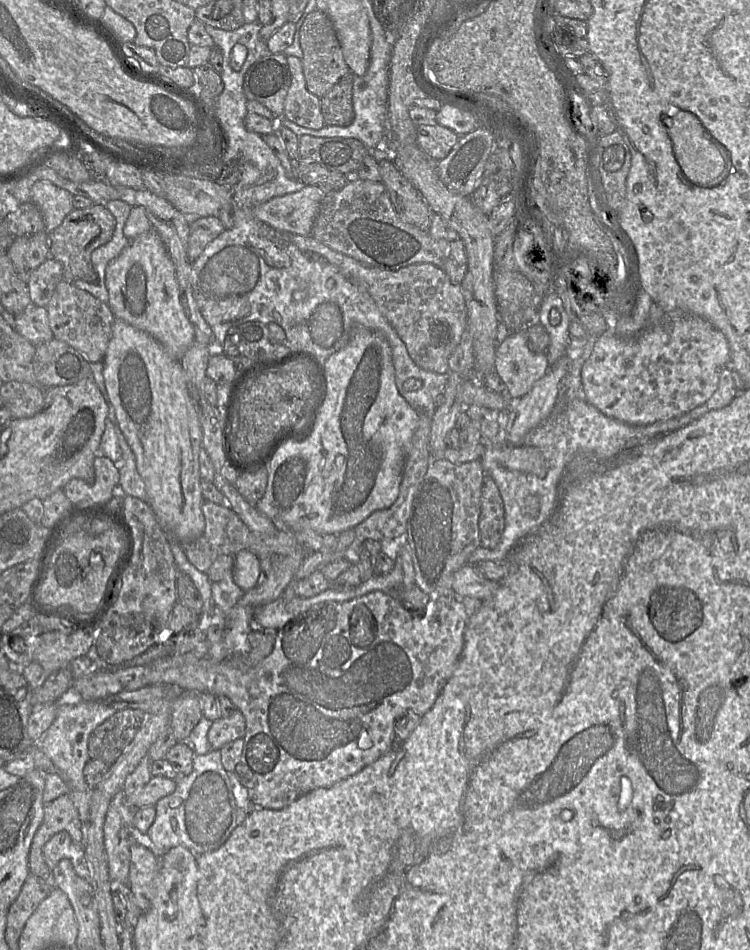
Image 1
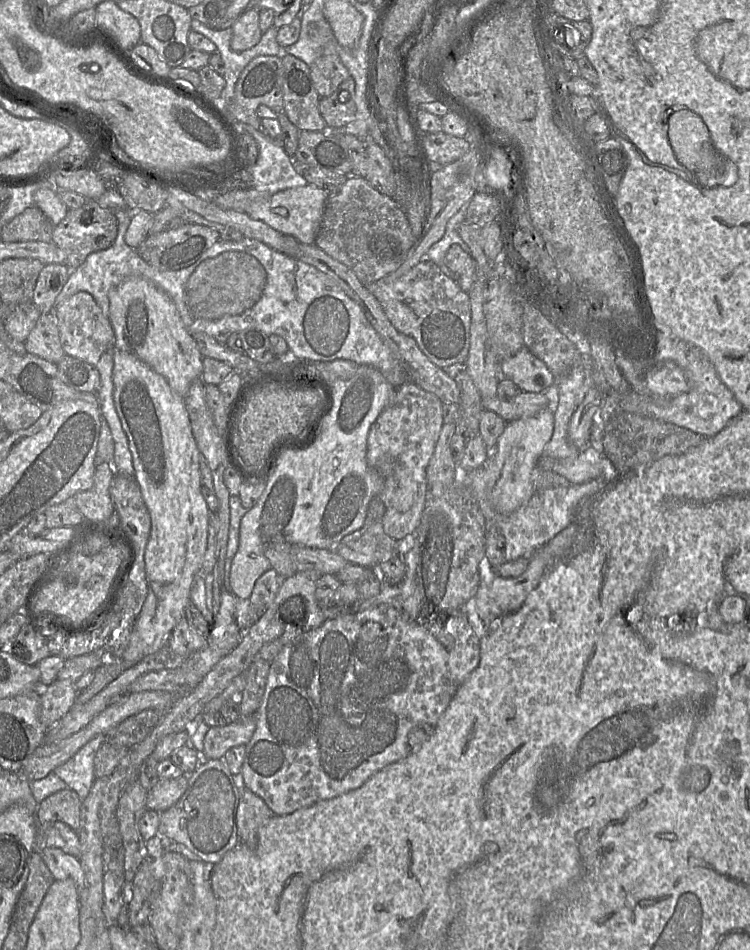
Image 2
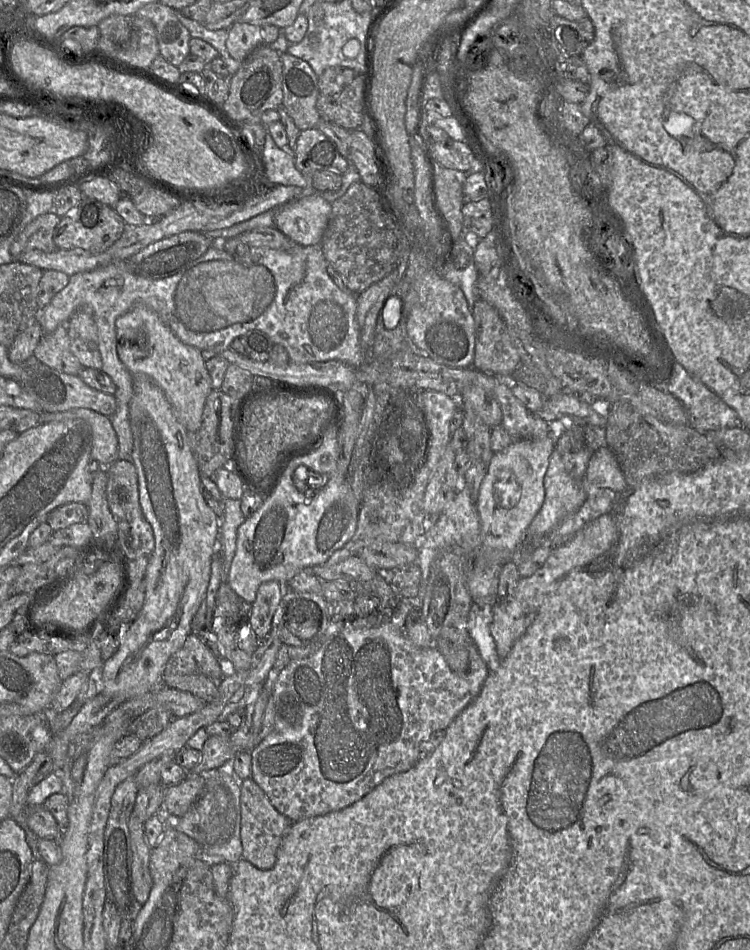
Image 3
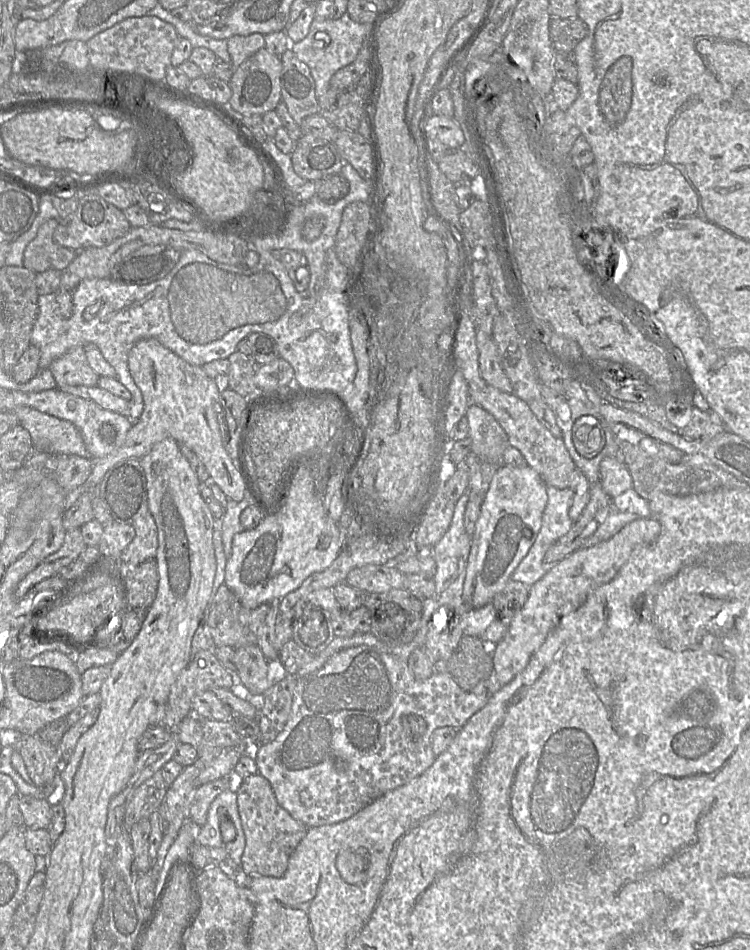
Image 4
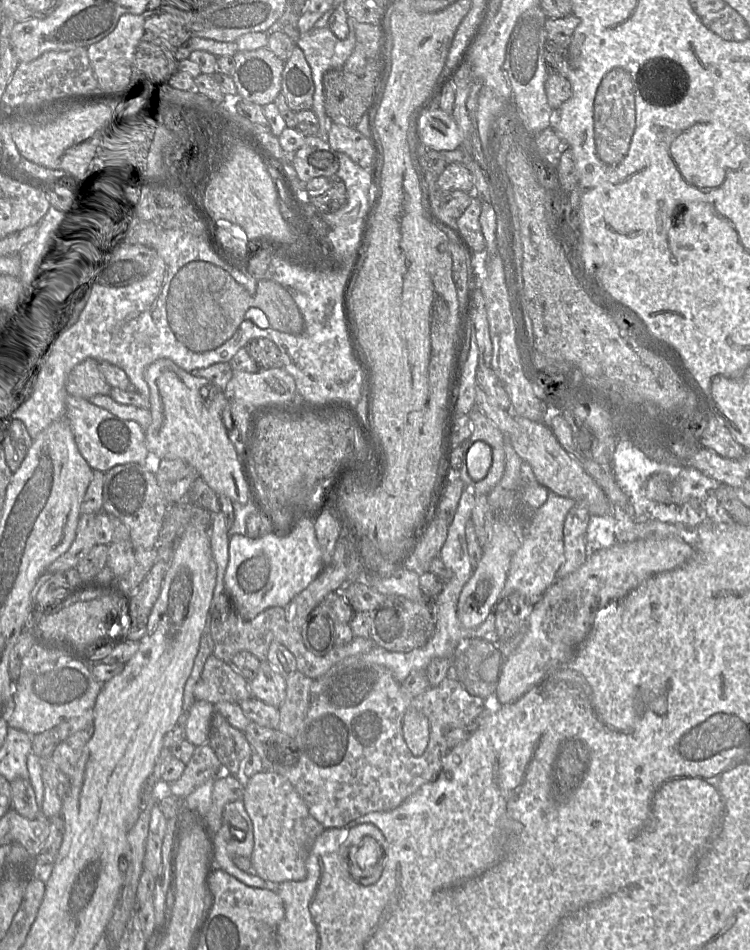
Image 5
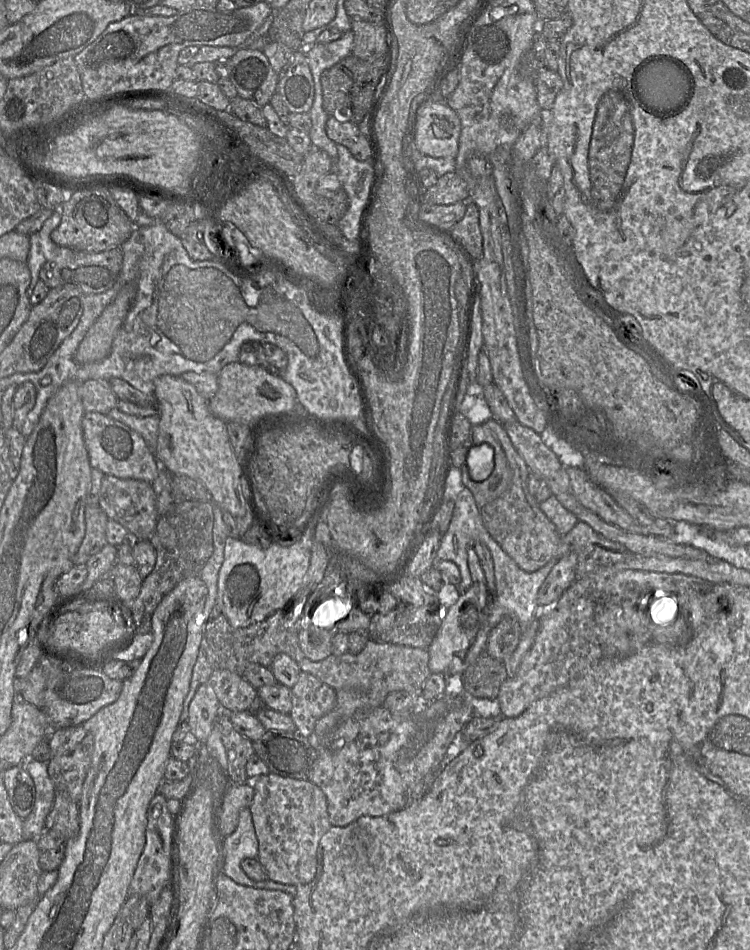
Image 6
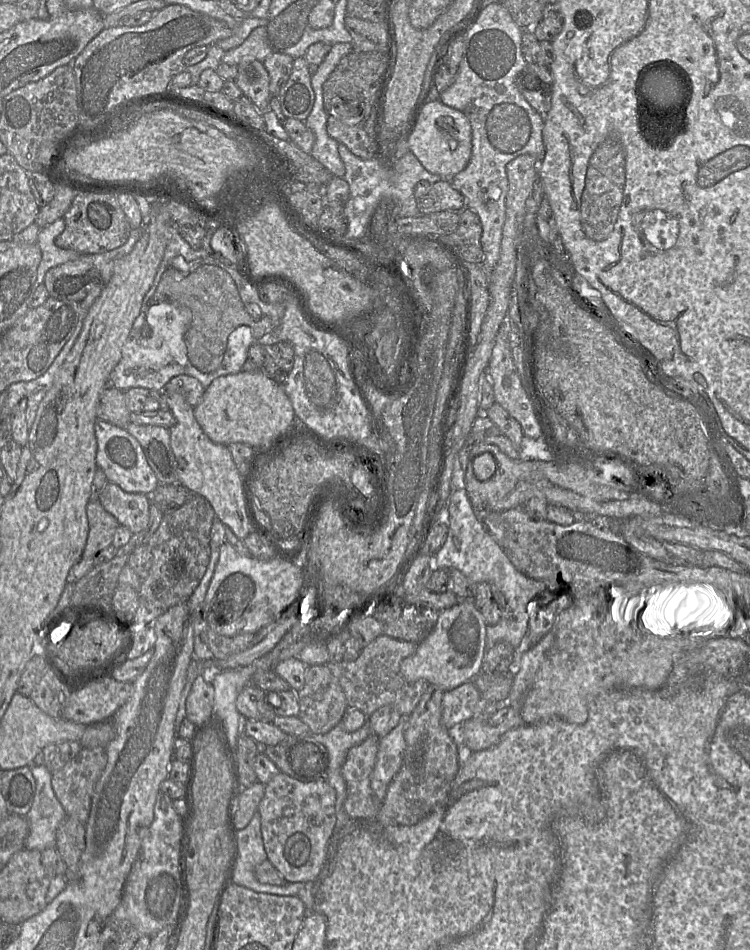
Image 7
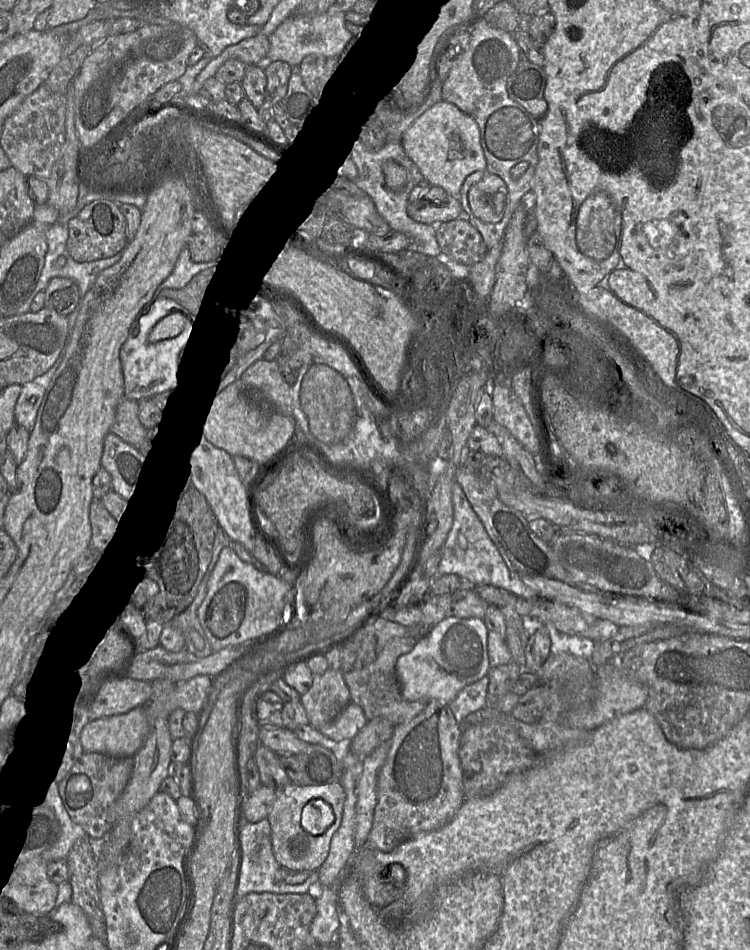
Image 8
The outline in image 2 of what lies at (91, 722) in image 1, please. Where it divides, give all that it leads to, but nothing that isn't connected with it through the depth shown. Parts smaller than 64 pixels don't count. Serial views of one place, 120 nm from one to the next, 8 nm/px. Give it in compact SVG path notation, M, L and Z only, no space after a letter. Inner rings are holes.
M106 735L96 736L72 758L53 771L81 799L90 793L95 782L94 758L99 748L105 743Z

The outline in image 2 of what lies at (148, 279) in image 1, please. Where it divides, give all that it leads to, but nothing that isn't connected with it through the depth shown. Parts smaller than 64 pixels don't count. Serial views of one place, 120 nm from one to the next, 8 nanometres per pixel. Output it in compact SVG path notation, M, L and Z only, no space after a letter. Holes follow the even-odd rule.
M130 277L109 291L109 319L115 332L115 348L143 361L162 375L171 389L185 398L191 384L201 379L203 356L187 331L172 299L142 277Z

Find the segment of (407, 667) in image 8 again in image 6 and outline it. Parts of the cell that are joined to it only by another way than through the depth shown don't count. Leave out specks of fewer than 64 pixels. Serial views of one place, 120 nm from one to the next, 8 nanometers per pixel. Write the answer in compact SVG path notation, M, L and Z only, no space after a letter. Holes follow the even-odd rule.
M471 585L447 609L441 625L427 649L429 654L428 667L431 673L461 675L485 651L489 633L489 625L487 625L485 616L485 606L488 602L489 591L482 591L477 585Z

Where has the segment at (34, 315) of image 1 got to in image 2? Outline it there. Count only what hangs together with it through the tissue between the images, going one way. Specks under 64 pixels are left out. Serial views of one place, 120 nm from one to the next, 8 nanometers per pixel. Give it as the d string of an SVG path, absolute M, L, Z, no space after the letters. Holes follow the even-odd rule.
M54 312L41 314L35 327L24 342L28 353L57 364L66 355L64 352Z

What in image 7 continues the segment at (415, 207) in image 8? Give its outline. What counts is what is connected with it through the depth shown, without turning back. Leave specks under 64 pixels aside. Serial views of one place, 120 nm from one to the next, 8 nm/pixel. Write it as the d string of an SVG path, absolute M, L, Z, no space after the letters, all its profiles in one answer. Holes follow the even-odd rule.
M440 180L432 184L429 192L416 200L417 207L422 214L461 211L465 208L464 197L453 188L450 180Z

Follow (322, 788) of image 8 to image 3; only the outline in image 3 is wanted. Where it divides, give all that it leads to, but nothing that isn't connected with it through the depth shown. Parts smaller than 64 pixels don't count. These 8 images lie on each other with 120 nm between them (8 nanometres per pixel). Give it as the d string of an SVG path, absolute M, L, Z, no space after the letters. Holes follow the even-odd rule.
M251 777L243 780L240 790L242 859L260 870L269 870L276 863L278 849L292 821L276 810L265 792Z

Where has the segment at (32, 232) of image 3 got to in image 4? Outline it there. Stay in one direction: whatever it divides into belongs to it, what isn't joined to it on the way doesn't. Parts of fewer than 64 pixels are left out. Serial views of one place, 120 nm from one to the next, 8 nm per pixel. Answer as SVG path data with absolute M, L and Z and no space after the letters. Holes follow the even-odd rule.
M48 219L39 227L36 237L24 251L23 267L35 273L63 271L74 260L77 252L54 241L53 233L58 225L59 219Z

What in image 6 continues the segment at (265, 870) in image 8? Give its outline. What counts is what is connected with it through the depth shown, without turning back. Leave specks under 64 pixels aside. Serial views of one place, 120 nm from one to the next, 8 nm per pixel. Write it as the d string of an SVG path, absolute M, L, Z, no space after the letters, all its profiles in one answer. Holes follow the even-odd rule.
M249 808L241 809L237 828L233 833L223 838L225 862L221 871L226 876L246 887L282 891L291 896L295 894L297 885L285 885L271 880L254 881L242 870L241 862L244 859L255 859L258 855L258 840Z

